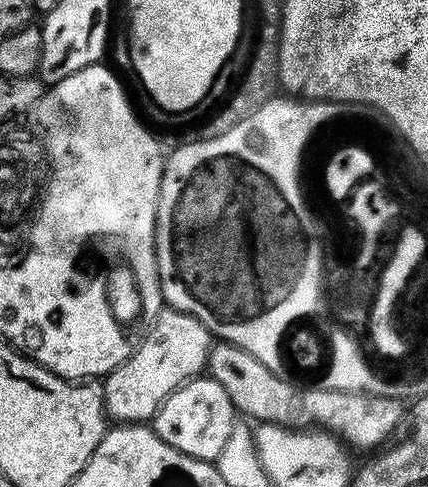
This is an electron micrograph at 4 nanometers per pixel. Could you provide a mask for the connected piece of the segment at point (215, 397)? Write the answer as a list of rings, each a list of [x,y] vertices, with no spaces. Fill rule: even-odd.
[[[210,375],[192,377],[179,389],[174,389],[161,403],[161,407],[156,411],[153,418],[153,428],[159,436],[165,439],[165,443],[177,447],[177,451],[181,451],[193,459],[201,459],[212,463],[217,461],[221,451],[225,449],[225,445],[229,441],[229,435],[236,424],[237,410],[235,404],[229,399],[229,391],[225,391],[225,387],[221,387],[221,383],[214,381]]]

